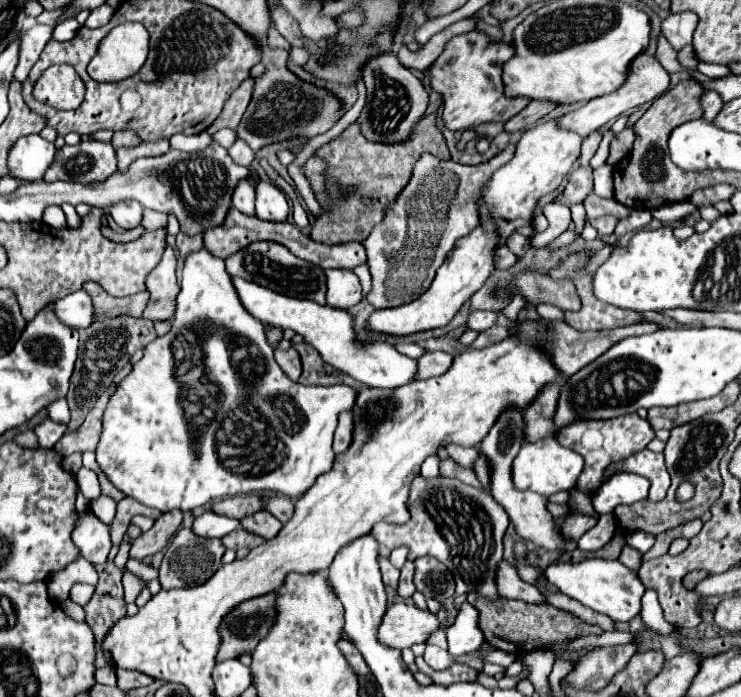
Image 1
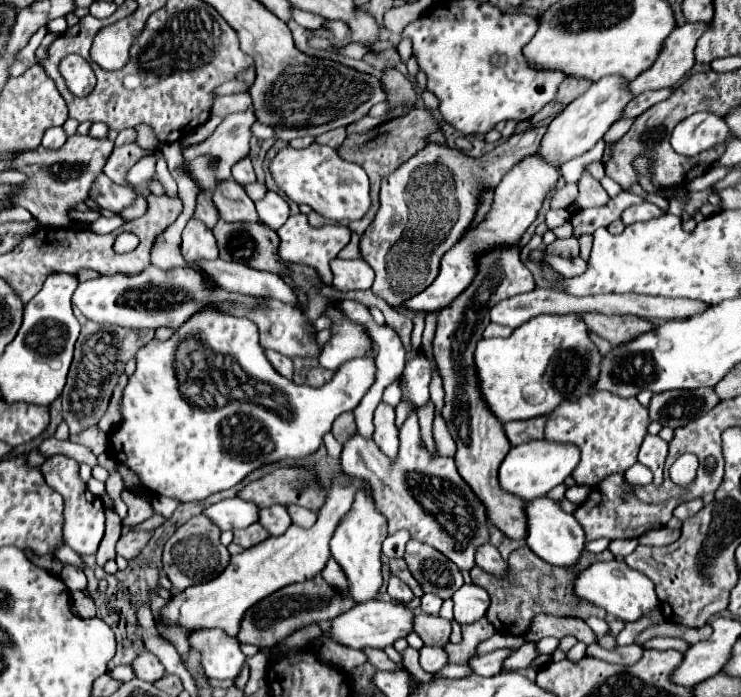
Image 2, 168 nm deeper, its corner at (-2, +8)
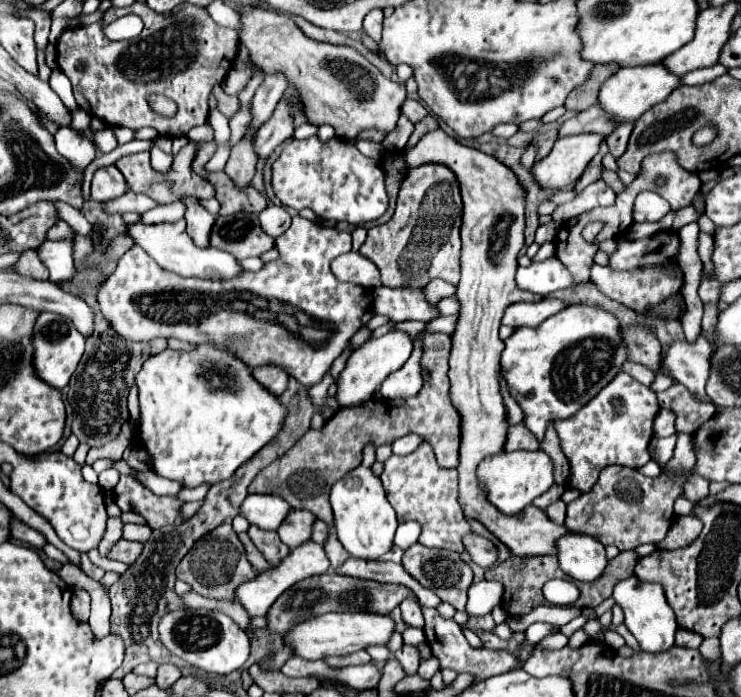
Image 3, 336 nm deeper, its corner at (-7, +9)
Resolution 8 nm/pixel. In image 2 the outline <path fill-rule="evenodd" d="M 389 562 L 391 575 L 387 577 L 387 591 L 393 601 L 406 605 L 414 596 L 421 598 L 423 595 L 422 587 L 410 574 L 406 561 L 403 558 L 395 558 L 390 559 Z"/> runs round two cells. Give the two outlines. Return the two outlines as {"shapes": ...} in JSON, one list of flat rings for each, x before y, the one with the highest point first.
{"shapes":[[[395,558,389,560,389,570,391,574,395,574,395,577,400,578,402,582,406,583,410,590,417,596,421,598,423,595,422,587,418,584,418,581,410,574,406,561,403,558]],[[391,574,387,577,388,585,387,591,389,596,393,599,393,601,402,602,402,604,407,604,410,602,415,594,410,590,408,585,400,578,395,577,395,574]]]}

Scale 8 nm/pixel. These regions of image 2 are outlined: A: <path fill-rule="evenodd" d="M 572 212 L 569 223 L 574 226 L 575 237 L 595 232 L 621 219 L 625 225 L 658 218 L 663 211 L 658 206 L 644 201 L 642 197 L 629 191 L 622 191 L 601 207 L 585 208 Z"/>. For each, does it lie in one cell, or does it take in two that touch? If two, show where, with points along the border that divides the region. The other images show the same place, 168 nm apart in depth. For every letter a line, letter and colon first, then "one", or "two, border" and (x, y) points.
A: two, border (643, 200), (637, 204), (630, 205), (620, 215), (621, 218)

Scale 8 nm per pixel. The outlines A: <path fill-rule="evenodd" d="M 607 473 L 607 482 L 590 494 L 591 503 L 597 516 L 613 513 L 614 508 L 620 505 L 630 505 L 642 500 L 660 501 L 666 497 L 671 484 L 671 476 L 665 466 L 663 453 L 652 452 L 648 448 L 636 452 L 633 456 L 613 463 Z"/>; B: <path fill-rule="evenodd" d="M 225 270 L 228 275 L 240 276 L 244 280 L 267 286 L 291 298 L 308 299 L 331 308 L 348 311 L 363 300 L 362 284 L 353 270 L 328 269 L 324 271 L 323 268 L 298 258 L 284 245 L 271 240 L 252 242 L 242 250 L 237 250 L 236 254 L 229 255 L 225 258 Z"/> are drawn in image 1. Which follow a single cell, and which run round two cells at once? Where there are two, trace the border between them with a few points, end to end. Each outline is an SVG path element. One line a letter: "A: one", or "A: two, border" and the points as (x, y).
A: two, border (608, 478), (621, 470), (643, 475), (650, 484), (647, 498)
B: two, border (325, 271), (325, 302), (327, 304)

